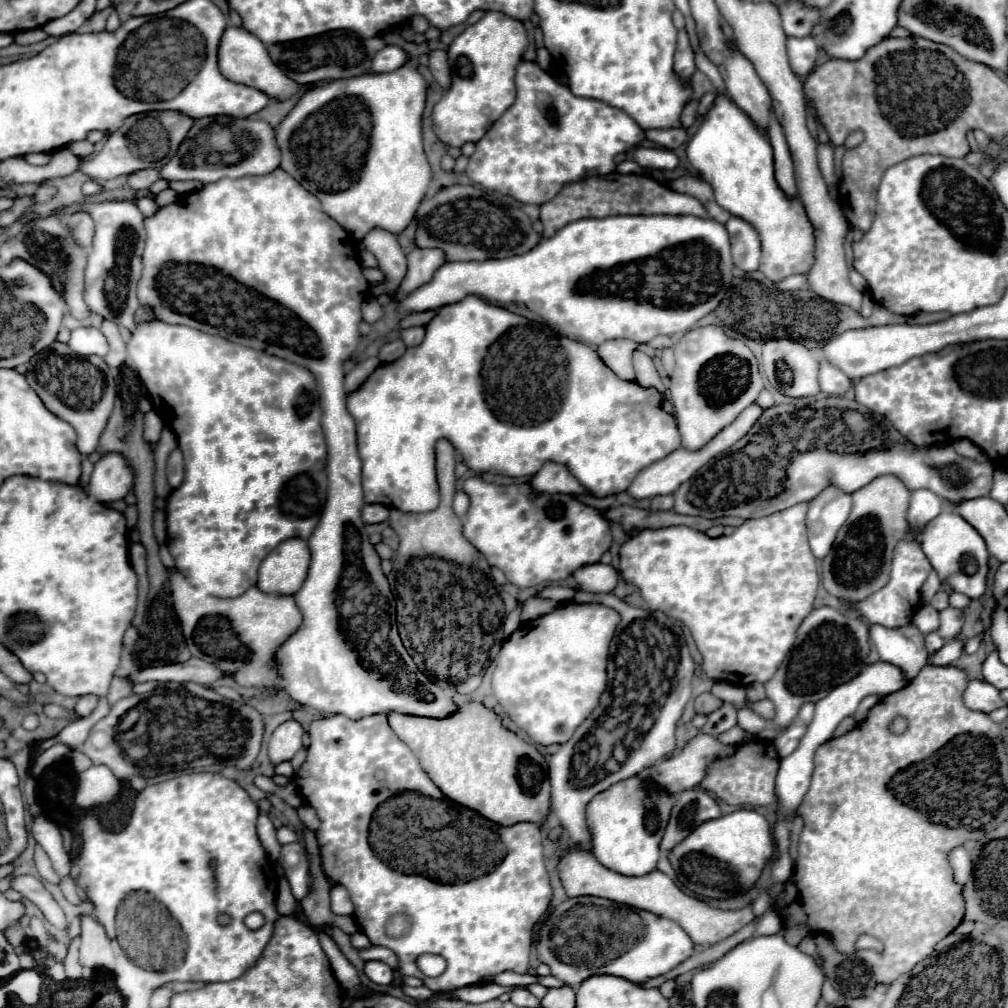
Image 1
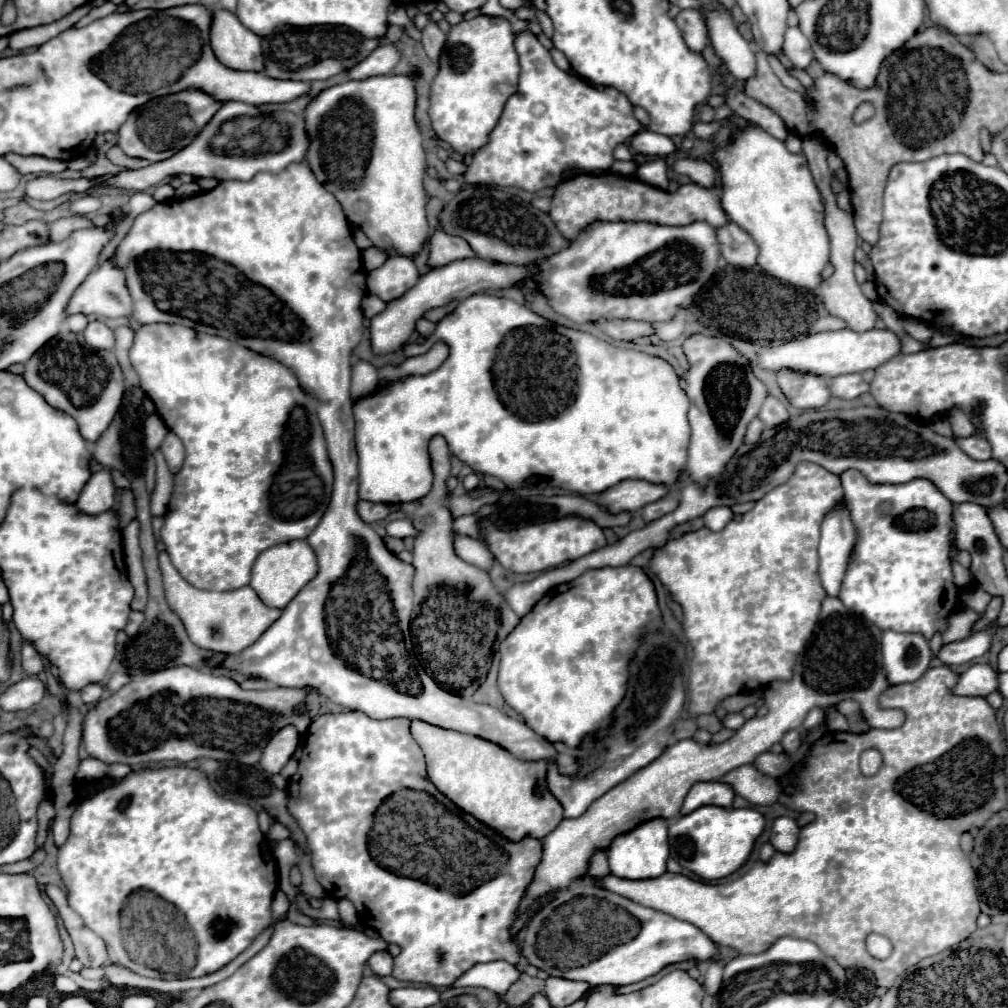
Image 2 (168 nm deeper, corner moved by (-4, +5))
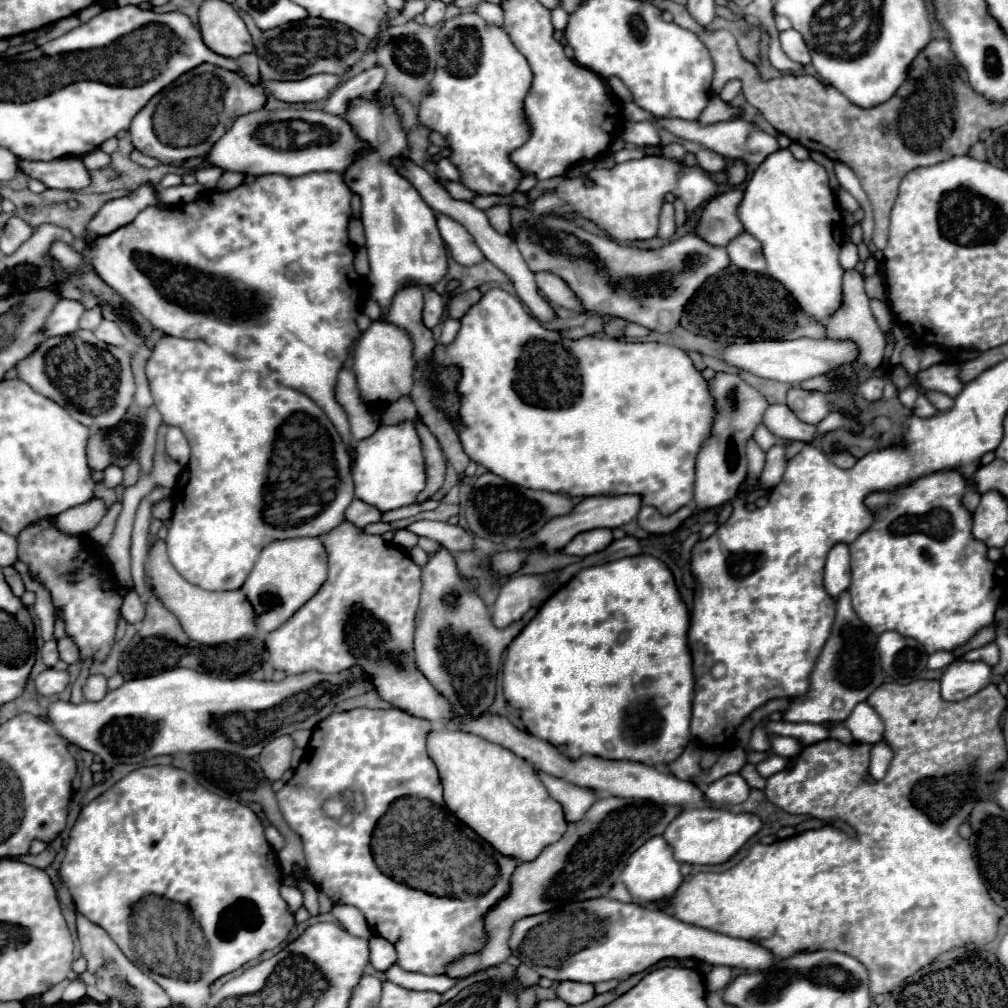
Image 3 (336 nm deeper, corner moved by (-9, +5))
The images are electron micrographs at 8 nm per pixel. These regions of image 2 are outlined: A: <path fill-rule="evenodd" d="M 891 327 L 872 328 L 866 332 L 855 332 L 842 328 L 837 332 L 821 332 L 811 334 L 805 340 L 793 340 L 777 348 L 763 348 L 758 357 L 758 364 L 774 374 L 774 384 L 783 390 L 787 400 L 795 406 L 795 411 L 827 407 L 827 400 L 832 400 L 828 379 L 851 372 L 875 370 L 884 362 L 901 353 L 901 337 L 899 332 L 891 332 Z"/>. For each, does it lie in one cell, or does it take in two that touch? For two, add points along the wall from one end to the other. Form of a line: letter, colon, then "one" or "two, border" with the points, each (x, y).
A: two, border (774, 374), (779, 368), (790, 368), (828, 378)

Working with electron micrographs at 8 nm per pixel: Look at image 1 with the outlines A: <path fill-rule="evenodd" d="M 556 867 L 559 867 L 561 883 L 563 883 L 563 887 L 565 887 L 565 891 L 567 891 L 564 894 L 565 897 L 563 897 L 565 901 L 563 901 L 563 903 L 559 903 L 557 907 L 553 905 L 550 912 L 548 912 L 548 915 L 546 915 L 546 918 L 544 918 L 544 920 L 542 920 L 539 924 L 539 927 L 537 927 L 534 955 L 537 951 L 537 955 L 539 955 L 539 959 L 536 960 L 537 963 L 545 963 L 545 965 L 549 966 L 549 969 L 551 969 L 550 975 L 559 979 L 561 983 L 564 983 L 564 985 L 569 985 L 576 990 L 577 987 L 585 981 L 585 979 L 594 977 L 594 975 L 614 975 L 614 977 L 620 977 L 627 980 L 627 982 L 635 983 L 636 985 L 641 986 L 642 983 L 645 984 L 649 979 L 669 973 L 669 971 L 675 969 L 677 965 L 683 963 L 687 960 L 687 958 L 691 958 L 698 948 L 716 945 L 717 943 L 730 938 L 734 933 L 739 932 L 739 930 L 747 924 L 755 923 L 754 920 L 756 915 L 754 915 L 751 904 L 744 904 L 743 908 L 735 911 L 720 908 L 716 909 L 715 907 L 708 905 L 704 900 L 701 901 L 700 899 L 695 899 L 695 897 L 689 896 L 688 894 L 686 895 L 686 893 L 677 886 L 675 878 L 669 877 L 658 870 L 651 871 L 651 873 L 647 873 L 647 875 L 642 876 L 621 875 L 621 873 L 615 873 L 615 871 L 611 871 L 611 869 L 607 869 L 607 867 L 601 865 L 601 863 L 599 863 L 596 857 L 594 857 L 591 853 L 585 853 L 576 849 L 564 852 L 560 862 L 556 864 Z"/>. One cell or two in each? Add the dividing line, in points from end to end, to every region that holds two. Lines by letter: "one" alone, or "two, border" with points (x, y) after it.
A: two, border (565, 897), (582, 894), (600, 896), (670, 918), (682, 928), (697, 948)

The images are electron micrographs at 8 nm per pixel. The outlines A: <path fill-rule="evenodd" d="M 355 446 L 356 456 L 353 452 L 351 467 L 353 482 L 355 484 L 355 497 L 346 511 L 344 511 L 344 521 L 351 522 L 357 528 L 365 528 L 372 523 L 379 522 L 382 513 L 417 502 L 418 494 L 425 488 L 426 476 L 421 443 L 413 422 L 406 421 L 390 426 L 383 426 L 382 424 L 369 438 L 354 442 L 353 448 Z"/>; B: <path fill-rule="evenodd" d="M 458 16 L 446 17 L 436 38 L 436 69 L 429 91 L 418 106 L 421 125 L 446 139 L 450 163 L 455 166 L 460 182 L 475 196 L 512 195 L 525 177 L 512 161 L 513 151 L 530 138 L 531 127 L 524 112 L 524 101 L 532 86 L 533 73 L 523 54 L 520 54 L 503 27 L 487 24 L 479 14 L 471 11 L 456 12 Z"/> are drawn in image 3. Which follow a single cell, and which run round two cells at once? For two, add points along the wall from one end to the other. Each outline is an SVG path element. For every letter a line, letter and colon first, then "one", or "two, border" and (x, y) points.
A: two, border (354, 497), (373, 505), (381, 513)
B: one

